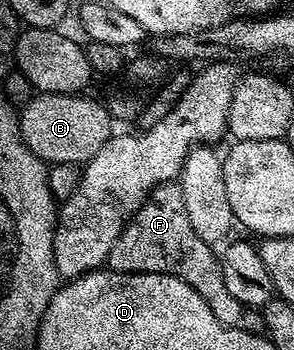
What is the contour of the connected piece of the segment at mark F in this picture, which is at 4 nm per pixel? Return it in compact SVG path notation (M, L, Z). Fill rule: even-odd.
M166 186L158 189L156 194L147 198L135 214L119 230L117 237L111 241L107 249L108 263L126 270L142 272L162 272L175 278L183 278L215 310L220 320L237 322L242 314L241 299L227 286L221 269L221 258L216 251L210 250L195 238L195 230L191 230L191 218L187 218L185 190L181 186Z

